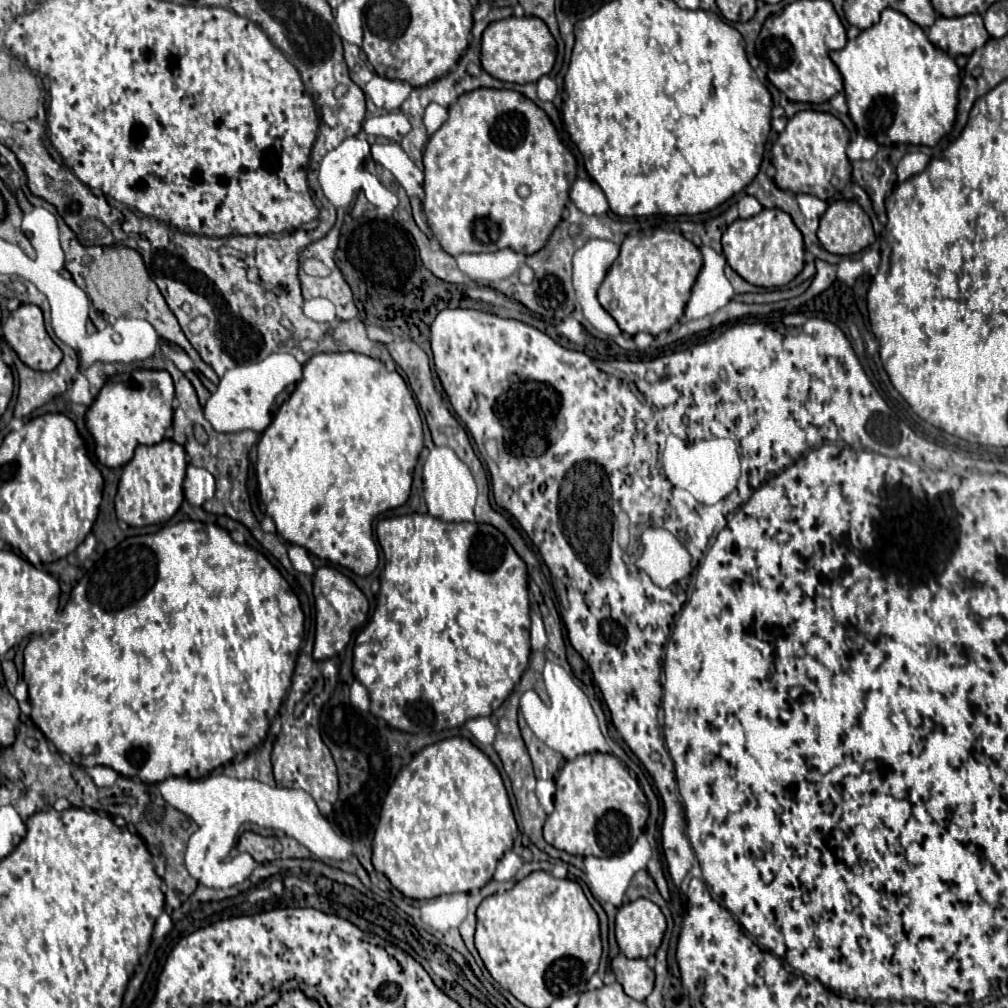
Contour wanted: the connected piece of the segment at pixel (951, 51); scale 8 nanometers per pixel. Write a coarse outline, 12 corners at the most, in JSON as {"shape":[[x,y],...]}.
{"shape":[[980,15],[936,17],[934,47],[972,55],[990,39]]}

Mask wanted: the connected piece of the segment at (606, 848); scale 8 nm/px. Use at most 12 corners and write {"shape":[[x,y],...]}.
{"shape":[[610,753],[556,777],[546,843],[570,855],[630,851],[648,799]]}

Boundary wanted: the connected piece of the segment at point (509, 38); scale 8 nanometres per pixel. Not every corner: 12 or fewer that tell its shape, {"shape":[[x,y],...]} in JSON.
{"shape":[[536,17],[492,21],[482,67],[508,83],[536,83],[556,41]]}

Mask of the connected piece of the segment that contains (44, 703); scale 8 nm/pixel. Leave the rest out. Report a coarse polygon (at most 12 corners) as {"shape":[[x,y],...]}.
{"shape":[[214,523],[126,537],[24,651],[76,765],[250,751],[304,613]]}

